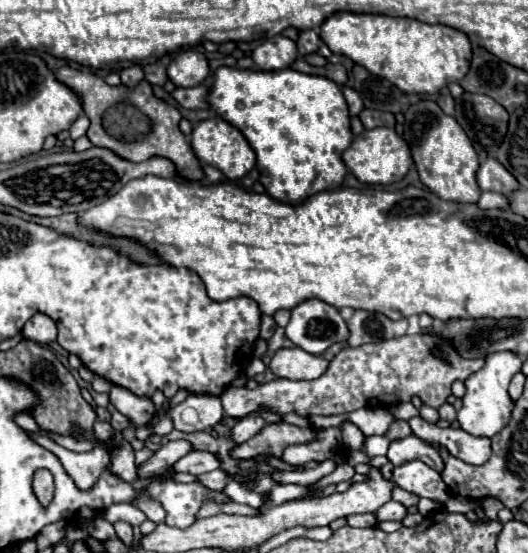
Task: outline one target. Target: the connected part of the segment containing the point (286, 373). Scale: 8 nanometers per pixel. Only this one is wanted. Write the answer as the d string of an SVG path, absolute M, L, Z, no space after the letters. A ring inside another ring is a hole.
M291 347L291 349L279 349L271 363L269 369L283 379L319 379L327 369L329 369L329 361L317 355L311 355L299 347Z

